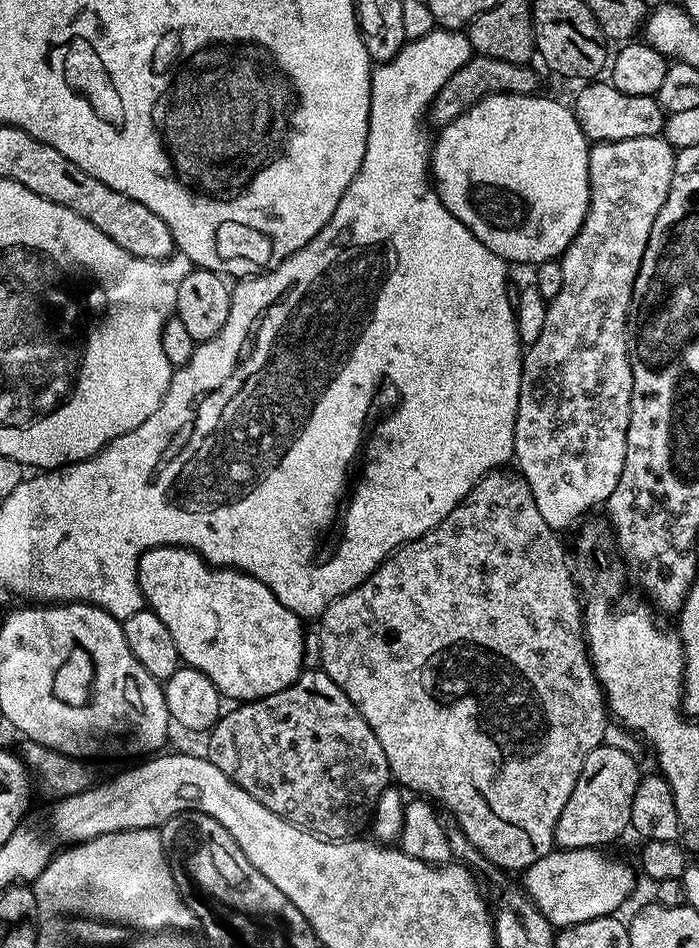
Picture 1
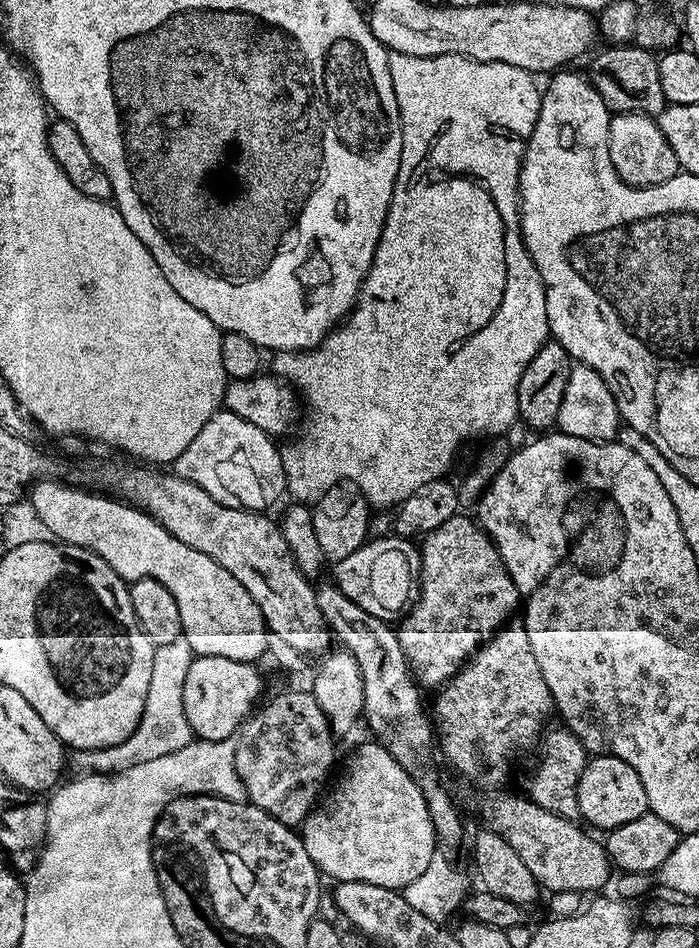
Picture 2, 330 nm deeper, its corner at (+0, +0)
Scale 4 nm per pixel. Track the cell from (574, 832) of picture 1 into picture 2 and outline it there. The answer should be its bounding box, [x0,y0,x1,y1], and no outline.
[578,754,648,830]

